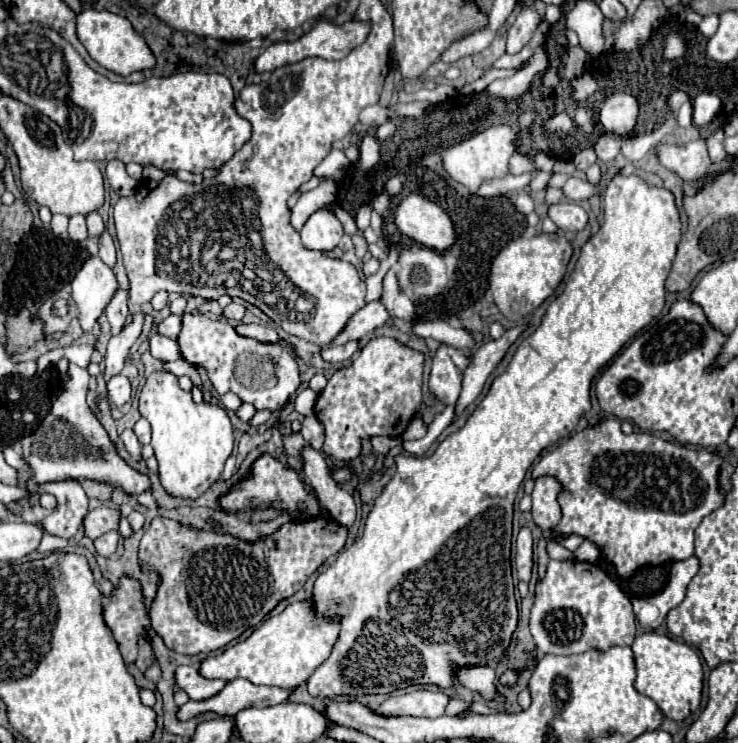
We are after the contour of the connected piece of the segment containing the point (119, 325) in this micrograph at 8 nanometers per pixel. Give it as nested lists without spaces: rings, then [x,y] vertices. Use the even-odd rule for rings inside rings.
[[[118,290],[114,300],[108,304],[106,308],[106,318],[112,326],[112,334],[120,334],[124,324],[126,324],[126,318],[128,318],[128,306],[126,306],[126,294],[124,290]]]

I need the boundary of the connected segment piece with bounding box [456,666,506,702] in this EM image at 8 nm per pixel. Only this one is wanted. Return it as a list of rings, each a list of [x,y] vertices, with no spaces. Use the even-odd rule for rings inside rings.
[[[468,666],[468,668],[460,668],[456,672],[458,682],[466,688],[470,688],[472,692],[482,694],[484,700],[496,700],[496,702],[504,702],[506,698],[500,696],[496,692],[496,672],[490,666]]]

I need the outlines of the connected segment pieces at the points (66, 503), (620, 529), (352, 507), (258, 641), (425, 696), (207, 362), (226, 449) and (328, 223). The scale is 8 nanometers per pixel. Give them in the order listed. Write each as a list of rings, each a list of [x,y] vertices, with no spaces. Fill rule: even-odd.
[[[76,480],[46,482],[42,484],[42,490],[56,496],[58,508],[50,516],[46,516],[40,522],[40,526],[48,534],[54,534],[66,540],[72,538],[82,528],[82,520],[88,512],[88,496],[82,490],[80,482]]]
[[[608,416],[602,424],[576,432],[568,442],[542,456],[542,460],[532,468],[532,478],[554,476],[562,482],[562,492],[558,496],[562,520],[552,530],[552,536],[576,534],[594,542],[604,558],[616,566],[618,576],[630,578],[632,572],[644,564],[676,562],[694,554],[694,530],[704,516],[722,504],[716,480],[718,470],[720,458],[716,452],[692,450],[646,432],[632,432],[626,436],[620,430],[620,422]]]
[[[308,446],[304,448],[302,456],[304,456],[304,476],[314,488],[320,504],[328,508],[330,518],[336,524],[350,528],[356,518],[356,504],[352,494],[342,486],[338,486],[336,480],[332,480],[330,468],[326,460],[320,456],[320,452]]]
[[[314,600],[292,602],[278,616],[268,618],[246,640],[226,648],[222,654],[210,656],[200,664],[200,672],[206,678],[236,680],[246,678],[254,684],[268,684],[280,688],[294,688],[304,684],[312,672],[330,656],[334,642],[338,640],[340,618],[320,618],[316,614]]]
[[[414,690],[400,696],[386,698],[378,708],[376,714],[382,716],[426,716],[426,718],[438,718],[444,714],[444,708],[448,704],[448,696],[442,692],[426,692],[426,690]]]
[[[184,314],[178,344],[182,356],[190,364],[206,368],[216,392],[234,392],[242,402],[252,404],[256,410],[280,410],[300,386],[300,372],[292,352],[240,336],[226,320],[220,322],[204,314]]]
[[[154,372],[148,376],[140,392],[140,414],[152,424],[152,448],[158,460],[158,474],[164,490],[174,498],[198,498],[202,496],[222,474],[224,462],[234,450],[234,428],[224,408],[214,404],[194,404],[192,394],[178,386],[178,378],[170,372]]]
[[[322,210],[314,212],[300,230],[304,248],[318,252],[334,250],[342,236],[344,236],[344,228],[340,220],[332,212],[322,212]]]

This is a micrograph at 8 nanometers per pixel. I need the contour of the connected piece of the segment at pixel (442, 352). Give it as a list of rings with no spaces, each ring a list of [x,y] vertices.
[[[442,346],[434,354],[428,388],[446,406],[456,404],[460,396],[462,374],[468,368],[468,364],[470,364],[468,356],[452,346]]]

